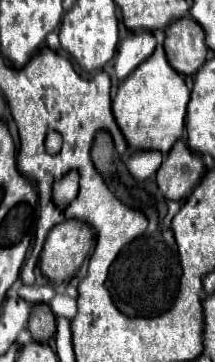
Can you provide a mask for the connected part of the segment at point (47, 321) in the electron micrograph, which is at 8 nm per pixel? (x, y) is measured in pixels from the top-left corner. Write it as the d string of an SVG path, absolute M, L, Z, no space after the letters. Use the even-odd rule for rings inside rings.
M35 304L29 318L29 332L35 342L49 342L55 336L55 314L47 304Z

